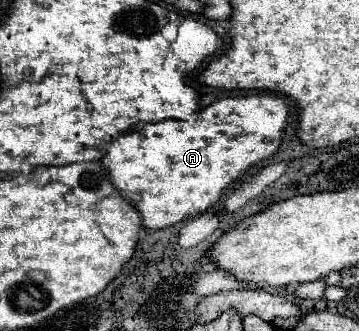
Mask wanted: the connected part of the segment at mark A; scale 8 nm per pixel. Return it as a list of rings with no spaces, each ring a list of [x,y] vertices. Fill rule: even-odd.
[[[250,93],[228,97],[204,107],[202,113],[196,113],[196,119],[164,119],[160,123],[144,125],[140,131],[130,131],[118,137],[106,147],[106,157],[102,159],[102,163],[108,169],[114,187],[118,187],[124,197],[130,197],[136,203],[138,211],[142,213],[144,227],[162,229],[202,215],[218,203],[218,199],[232,183],[242,179],[242,175],[258,167],[262,161],[274,157],[280,149],[288,119],[290,105],[278,95]]]

